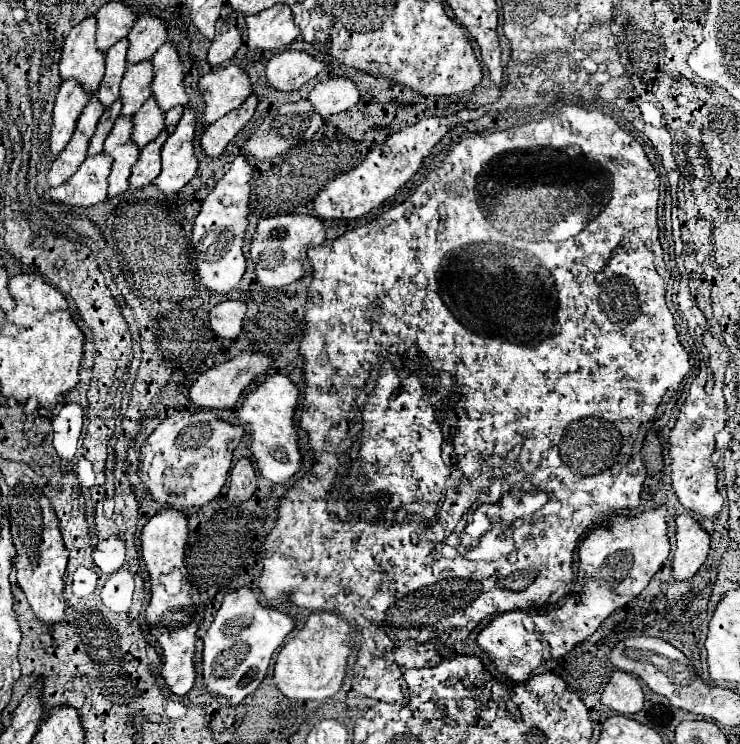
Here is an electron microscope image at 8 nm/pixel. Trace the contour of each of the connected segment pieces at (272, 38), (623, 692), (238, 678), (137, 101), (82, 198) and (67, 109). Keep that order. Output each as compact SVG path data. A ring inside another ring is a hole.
M274 5L262 13L246 17L246 45L260 51L278 51L298 37L292 11L286 5Z
M616 671L602 691L602 703L622 715L632 715L642 709L644 691L634 675Z
M250 587L228 593L218 609L214 623L204 637L202 651L202 683L216 695L226 697L230 705L238 705L250 695L264 679L272 653L284 643L286 635L294 629L294 621L280 611L262 607Z
M136 63L130 65L120 83L120 101L122 101L122 117L132 117L144 101L150 97L150 81L152 81L152 63Z
M100 153L96 157L86 157L84 163L78 167L78 171L64 183L54 189L50 189L50 197L56 203L62 203L66 207L92 207L102 201L106 201L106 189L108 189L108 173L110 173L110 157Z
M64 81L54 101L52 109L52 133L50 133L50 151L52 157L58 157L68 145L80 111L88 103L88 93L76 85L76 81Z

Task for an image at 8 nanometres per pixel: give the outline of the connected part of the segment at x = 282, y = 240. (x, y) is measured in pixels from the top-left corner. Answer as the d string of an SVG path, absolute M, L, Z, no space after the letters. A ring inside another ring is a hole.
M274 215L260 219L256 233L250 241L250 259L254 263L256 281L262 287L284 287L304 275L302 257L312 245L320 245L326 239L324 225L314 215Z

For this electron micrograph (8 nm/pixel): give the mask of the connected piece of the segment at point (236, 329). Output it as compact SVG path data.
M224 301L210 309L210 327L222 339L236 339L242 331L246 305L242 301Z

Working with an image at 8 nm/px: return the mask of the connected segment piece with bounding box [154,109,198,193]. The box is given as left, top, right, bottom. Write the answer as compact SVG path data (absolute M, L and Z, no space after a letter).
M184 109L184 115L178 121L174 133L162 145L162 173L154 179L154 185L162 193L180 191L196 175L198 159L192 145L194 125L194 111Z

